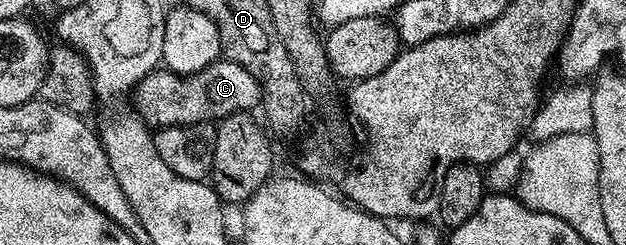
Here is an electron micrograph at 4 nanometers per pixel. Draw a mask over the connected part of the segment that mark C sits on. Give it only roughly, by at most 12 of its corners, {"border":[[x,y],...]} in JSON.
{"border":[[226,57],[150,71],[133,92],[155,129],[254,112],[263,88]]}

